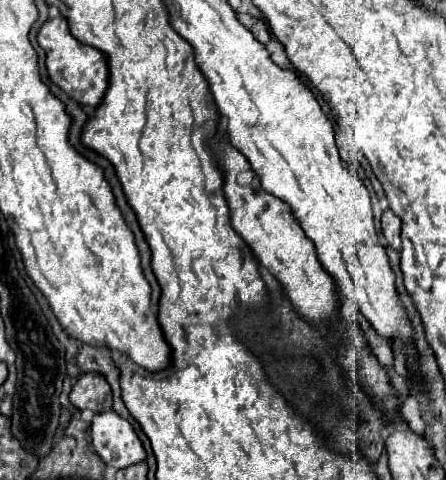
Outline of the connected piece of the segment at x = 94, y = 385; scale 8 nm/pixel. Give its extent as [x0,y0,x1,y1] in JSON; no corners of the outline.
[69,373,113,413]

